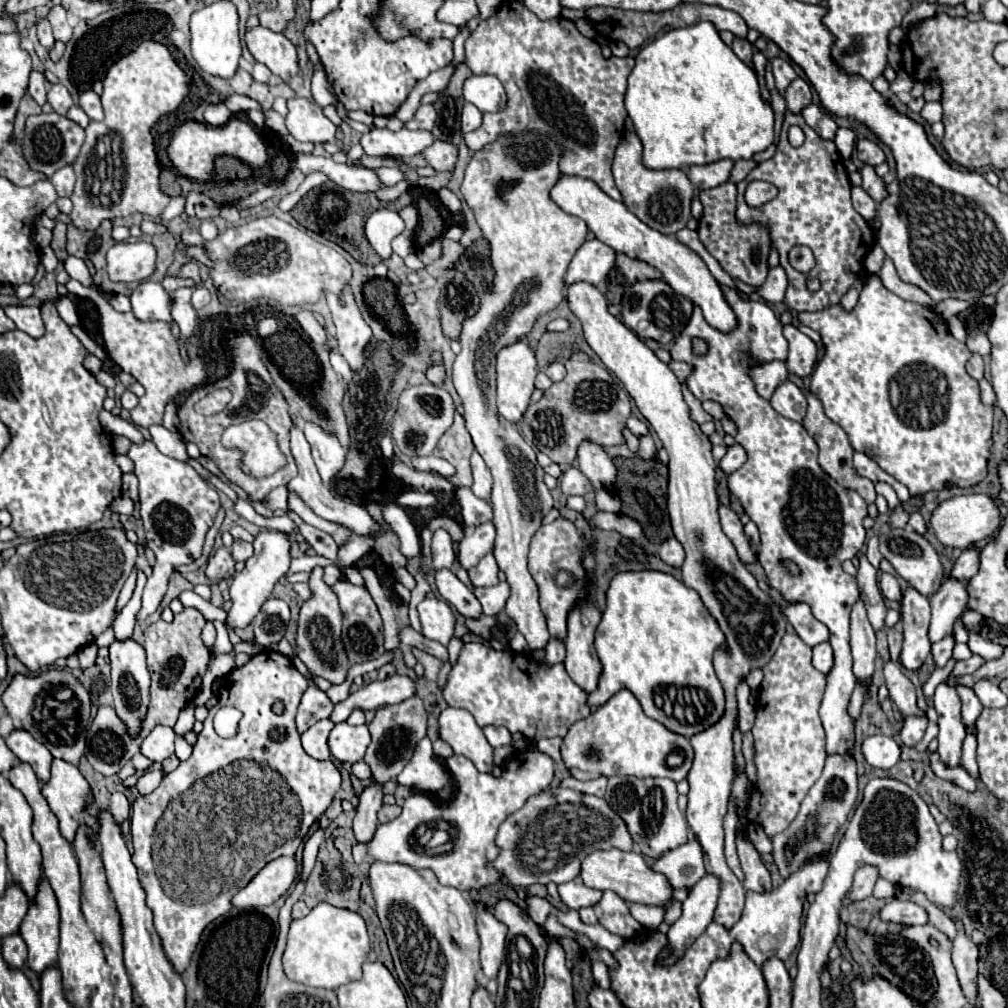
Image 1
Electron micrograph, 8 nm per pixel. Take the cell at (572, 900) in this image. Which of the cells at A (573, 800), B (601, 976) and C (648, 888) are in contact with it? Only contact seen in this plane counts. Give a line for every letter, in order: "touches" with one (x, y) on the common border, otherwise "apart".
A: touches (569, 880)
B: apart
C: touches (589, 886)

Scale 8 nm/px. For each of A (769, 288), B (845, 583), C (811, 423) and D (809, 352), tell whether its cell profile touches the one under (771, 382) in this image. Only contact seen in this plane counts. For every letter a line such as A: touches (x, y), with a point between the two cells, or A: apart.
A: apart
B: touches (751, 377)
C: apart
D: touches (787, 368)

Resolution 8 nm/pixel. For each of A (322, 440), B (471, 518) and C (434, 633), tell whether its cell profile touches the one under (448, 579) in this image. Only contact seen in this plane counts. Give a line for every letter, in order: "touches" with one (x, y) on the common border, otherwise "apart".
A: apart
B: apart
C: touches (448, 603)

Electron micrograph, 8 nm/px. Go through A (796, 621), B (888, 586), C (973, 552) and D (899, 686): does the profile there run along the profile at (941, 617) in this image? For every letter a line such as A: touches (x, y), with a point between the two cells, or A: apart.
A: apart
B: apart
C: touches (956, 578)
D: apart

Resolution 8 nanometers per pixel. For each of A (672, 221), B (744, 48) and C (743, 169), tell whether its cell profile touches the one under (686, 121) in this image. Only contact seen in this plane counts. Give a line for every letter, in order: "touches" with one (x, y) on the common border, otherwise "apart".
A: touches (642, 156)
B: touches (741, 60)
C: touches (742, 158)

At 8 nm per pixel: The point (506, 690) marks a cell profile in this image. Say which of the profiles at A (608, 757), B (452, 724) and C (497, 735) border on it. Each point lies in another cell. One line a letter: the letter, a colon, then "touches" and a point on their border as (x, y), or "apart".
A: touches (577, 720)
B: touches (469, 712)
C: touches (500, 725)

